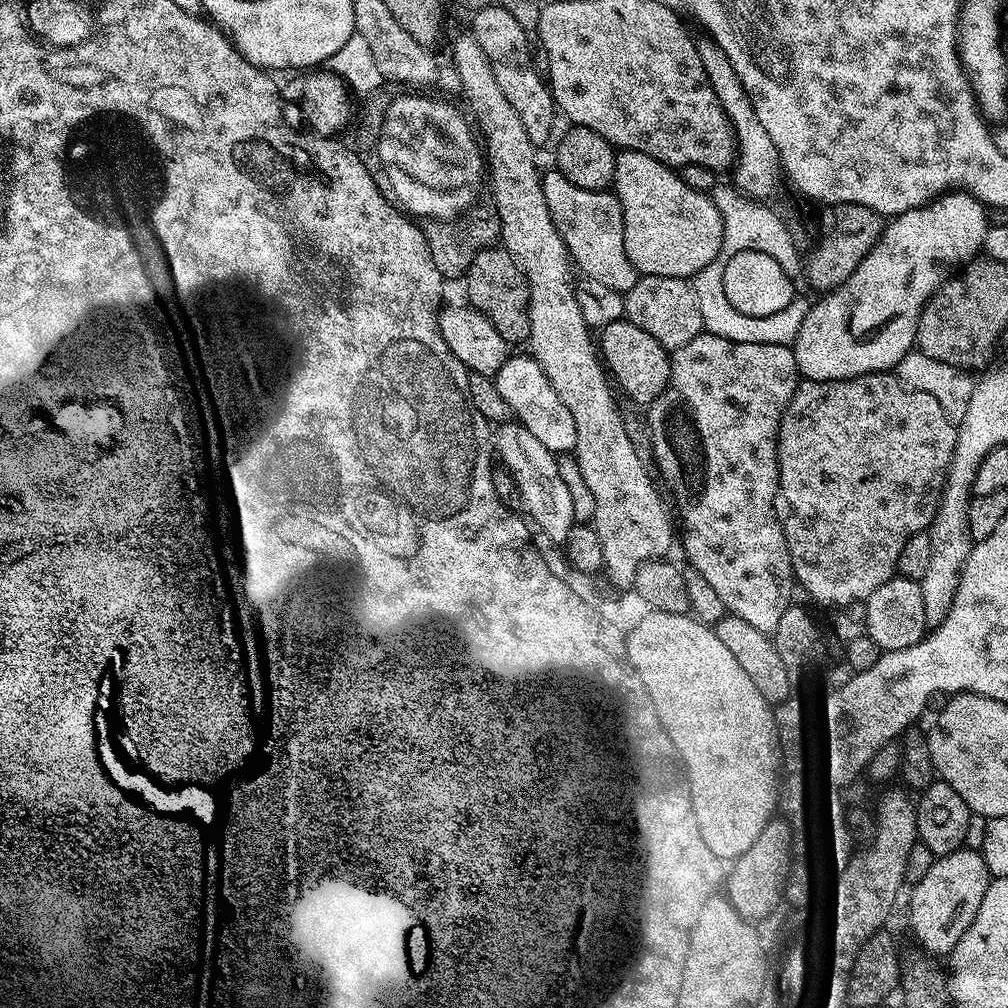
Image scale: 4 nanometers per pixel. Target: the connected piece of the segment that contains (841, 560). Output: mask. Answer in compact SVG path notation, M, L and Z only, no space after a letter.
M891 371L871 372L856 376L853 380L804 380L797 383L796 392L790 398L786 410L780 419L780 434L776 445L776 459L780 461L779 495L788 503L788 517L783 517L784 537L790 550L792 574L797 585L804 587L804 592L816 604L824 608L844 610L852 602L868 601L870 594L878 590L887 580L897 575L898 558L902 554L902 546L914 534L925 531L931 525L940 499L944 494L944 484L948 481L948 467L954 458L957 425L948 417L946 410L938 406L931 394L922 394L922 390L914 390L903 384Z

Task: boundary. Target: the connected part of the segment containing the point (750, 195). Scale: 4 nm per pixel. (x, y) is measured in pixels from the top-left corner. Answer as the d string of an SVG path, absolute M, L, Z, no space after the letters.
M710 38L699 39L696 43L698 58L702 58L702 70L706 70L706 78L730 122L730 126L736 135L736 158L734 161L734 187L749 200L768 202L772 195L780 188L780 176L782 180L782 169L780 167L780 155L770 142L770 134L758 122L758 114L754 114L754 106L742 86L742 78L734 74L734 66L730 66L730 58L713 43Z

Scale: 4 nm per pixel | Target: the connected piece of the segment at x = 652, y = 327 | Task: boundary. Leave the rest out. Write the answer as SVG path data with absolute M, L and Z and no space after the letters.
M641 276L640 281L624 296L624 316L634 322L634 326L642 326L642 330L646 330L652 338L658 338L662 347L669 350L686 346L686 342L704 331L698 294L685 278Z

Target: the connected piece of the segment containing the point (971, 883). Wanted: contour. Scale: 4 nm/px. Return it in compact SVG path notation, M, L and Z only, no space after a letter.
M962 847L956 852L933 859L922 882L910 888L910 926L924 951L944 958L951 955L977 916L989 883L990 873L979 851Z

